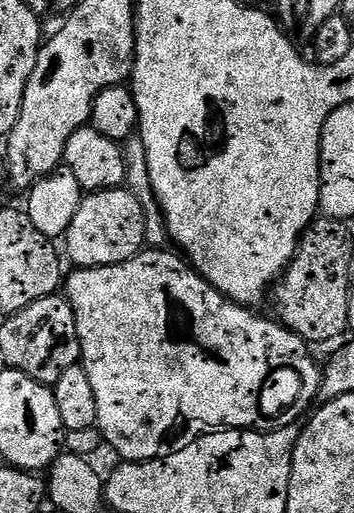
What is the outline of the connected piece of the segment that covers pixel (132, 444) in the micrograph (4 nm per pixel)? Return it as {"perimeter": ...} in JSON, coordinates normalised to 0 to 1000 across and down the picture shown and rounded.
{"perimeter":[[[424,481],[410,489],[390,493],[373,505],[362,505],[350,513],[328,513],[325,517],[297,517],[294,520],[260,520],[257,524],[234,524],[229,520],[212,522],[209,534],[189,538],[181,548],[181,577],[189,587],[198,589],[203,606],[215,614],[215,653],[226,653],[226,684],[232,686],[226,698],[226,710],[232,719],[249,731],[249,747],[260,747],[260,770],[271,770],[271,809],[277,811],[277,825],[271,830],[274,842],[288,842],[288,852],[325,875],[328,881],[345,889],[347,901],[364,903],[370,899],[441,899],[460,889],[463,877],[472,873],[469,850],[489,840],[492,832],[511,825],[514,819],[551,821],[559,828],[582,828],[585,838],[593,840],[624,840],[630,836],[720,836],[734,844],[766,844],[782,836],[799,836],[816,828],[850,823],[856,819],[853,799],[870,789],[884,791],[898,772],[898,756],[910,752],[910,719],[904,712],[887,706],[887,696],[876,690],[879,674],[867,667],[856,665],[853,659],[839,657],[833,649],[822,649],[805,634],[788,630],[782,624],[766,622],[760,626],[751,618],[737,618],[729,606],[715,600],[672,595],[661,587],[644,585],[610,559],[599,559],[590,552],[576,546],[571,538],[548,526],[548,519],[534,509],[517,505],[500,491],[466,493],[472,487],[458,481]]]}

